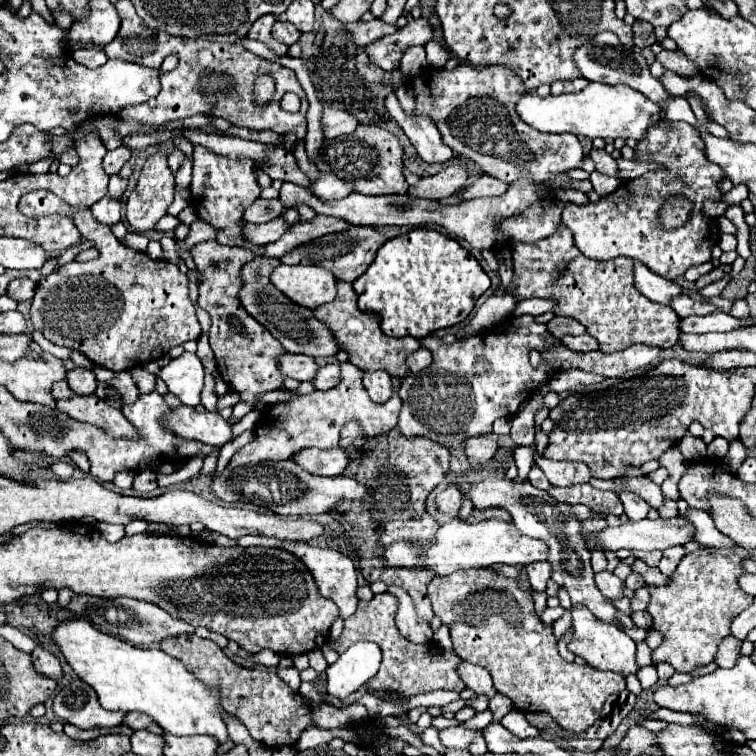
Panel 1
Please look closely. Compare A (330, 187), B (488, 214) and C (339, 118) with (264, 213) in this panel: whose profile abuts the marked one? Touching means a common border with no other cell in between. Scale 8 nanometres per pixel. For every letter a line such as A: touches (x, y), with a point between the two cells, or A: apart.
A: apart
B: touches (281, 203)
C: apart

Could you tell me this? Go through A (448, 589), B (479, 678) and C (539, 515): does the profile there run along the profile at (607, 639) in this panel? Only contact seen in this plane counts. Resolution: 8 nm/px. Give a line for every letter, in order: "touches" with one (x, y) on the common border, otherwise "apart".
A: touches (606, 670)
B: apart
C: touches (596, 616)

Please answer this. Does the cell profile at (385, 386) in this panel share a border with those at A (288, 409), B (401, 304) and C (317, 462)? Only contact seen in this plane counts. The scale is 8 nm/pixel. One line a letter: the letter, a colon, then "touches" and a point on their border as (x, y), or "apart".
A: touches (369, 395)
B: apart
C: apart

